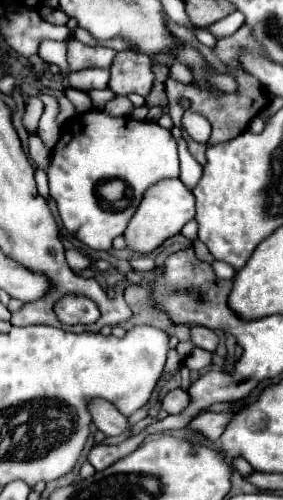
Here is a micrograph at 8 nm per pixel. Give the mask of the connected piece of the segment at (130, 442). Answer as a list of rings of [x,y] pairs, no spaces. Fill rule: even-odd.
[[[140,433],[136,437],[129,437],[120,445],[96,445],[90,451],[88,459],[97,471],[103,471],[106,467],[110,467],[112,463],[116,463],[116,461],[128,457],[132,451],[136,451],[145,437],[146,434]]]

